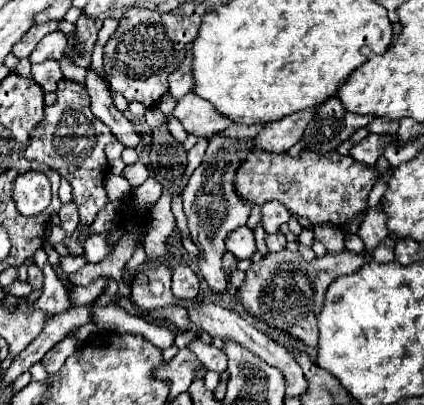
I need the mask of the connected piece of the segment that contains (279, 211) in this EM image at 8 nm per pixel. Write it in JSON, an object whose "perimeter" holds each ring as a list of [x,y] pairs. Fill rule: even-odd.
{"perimeter":[[[273,200],[273,202],[267,202],[267,204],[263,204],[263,210],[261,210],[261,222],[263,222],[263,228],[265,228],[265,232],[267,234],[273,234],[273,232],[277,232],[277,228],[283,224],[283,222],[289,222],[289,210],[283,206],[283,204],[279,204],[277,200]]]}

